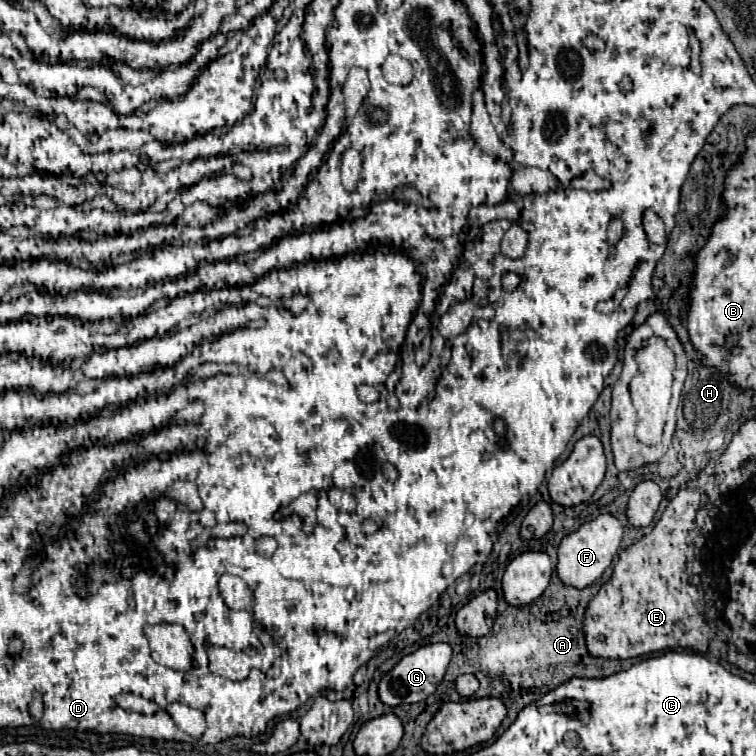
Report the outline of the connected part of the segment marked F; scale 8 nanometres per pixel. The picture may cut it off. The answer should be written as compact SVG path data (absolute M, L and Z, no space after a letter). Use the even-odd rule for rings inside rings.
M601 513L593 521L583 523L577 531L565 535L559 545L559 561L557 561L557 575L565 585L583 589L595 583L603 571L611 565L615 553L619 551L619 543L623 537L623 525L611 513Z

